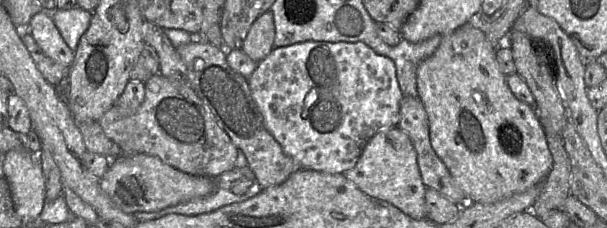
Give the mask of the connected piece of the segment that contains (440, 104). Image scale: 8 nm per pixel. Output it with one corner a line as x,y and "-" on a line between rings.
468,22
443,35
436,51
417,67
417,97
428,117
431,146
473,203
490,204
524,192
542,183
553,166
553,156
536,110
518,100
510,90
496,60
497,47
480,28

